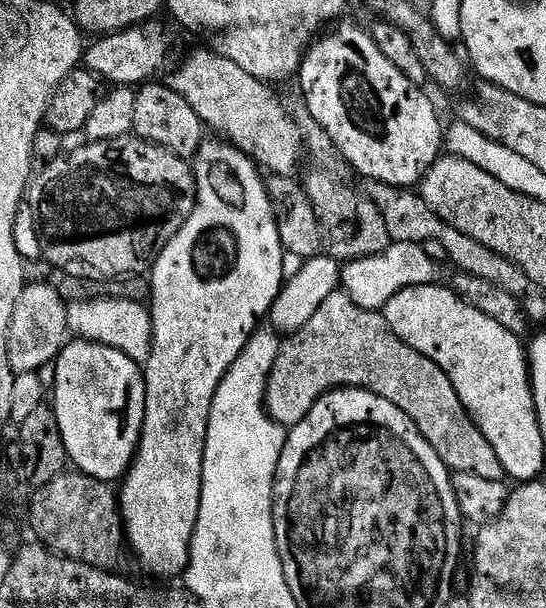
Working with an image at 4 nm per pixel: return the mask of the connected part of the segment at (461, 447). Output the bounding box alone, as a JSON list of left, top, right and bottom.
[265,290,506,480]

